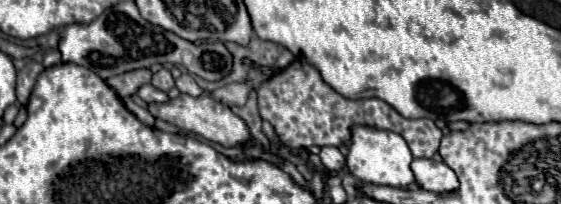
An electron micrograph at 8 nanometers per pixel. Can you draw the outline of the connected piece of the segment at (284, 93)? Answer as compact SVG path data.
M298 57L290 67L272 75L258 87L258 109L260 117L274 127L278 139L288 149L308 149L312 145L350 145L352 127L356 125L386 129L402 135L414 157L430 159L434 153L438 153L442 139L442 131L432 119L406 119L380 99L344 99L322 81L320 73L310 63L306 63L304 57Z

